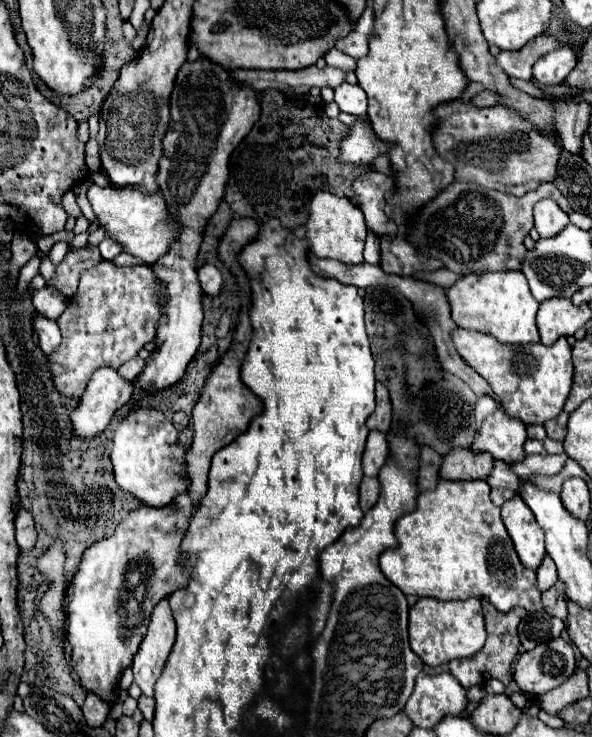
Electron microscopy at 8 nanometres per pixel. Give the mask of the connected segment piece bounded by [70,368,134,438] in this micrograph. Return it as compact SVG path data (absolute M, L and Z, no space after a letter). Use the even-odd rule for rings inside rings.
M112 368L96 370L92 374L92 378L88 380L88 384L86 384L86 390L84 390L84 394L80 398L80 404L72 410L72 416L70 416L76 436L80 436L80 438L94 438L94 436L102 434L108 428L114 412L118 408L122 408L130 400L132 390L134 390L132 382L124 380L116 370L112 370Z

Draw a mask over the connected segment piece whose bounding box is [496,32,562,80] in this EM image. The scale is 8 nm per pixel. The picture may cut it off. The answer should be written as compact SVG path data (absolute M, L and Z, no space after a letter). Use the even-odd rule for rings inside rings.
M544 32L544 34L536 36L534 40L530 40L518 52L500 52L500 56L496 56L496 62L498 62L498 66L502 66L502 70L508 76L520 78L520 80L530 80L534 62L540 56L544 56L544 54L560 48L560 46L562 46L562 42L556 36Z

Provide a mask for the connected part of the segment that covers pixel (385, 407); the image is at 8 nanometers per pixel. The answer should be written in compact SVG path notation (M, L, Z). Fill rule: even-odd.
M376 382L376 410L366 420L366 426L370 430L388 432L390 430L390 424L392 424L392 404L390 404L390 396L388 396L388 390L384 388L384 384Z

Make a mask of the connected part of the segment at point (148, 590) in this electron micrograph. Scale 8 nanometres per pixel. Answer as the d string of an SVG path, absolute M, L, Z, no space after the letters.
M180 494L172 504L164 508L150 508L150 506L140 506L138 510L130 512L120 528L110 538L104 538L96 544L92 544L82 562L80 568L74 576L72 582L72 598L68 598L66 604L66 640L72 646L72 656L70 664L76 670L80 678L80 686L86 692L94 692L96 696L104 698L104 702L112 704L118 688L118 680L122 672L132 664L132 658L138 652L138 646L146 634L146 626L150 622L150 614L154 606L174 594L176 590L182 590L188 586L190 574L186 574L178 566L178 556L180 556L180 542L188 530L190 516L194 512L196 504L192 498L186 494Z

